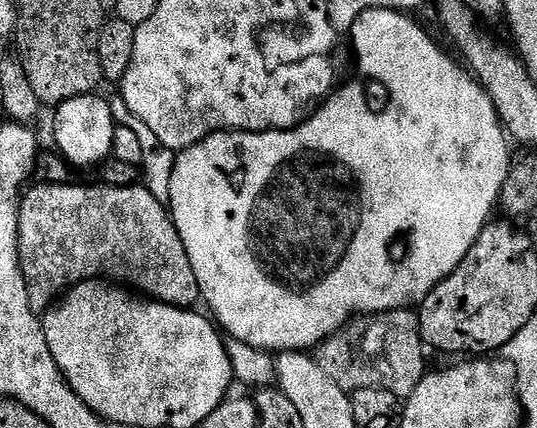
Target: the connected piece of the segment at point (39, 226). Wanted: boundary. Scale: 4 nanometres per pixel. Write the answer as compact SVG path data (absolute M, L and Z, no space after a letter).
M72 183L31 186L23 194L18 209L18 266L22 268L26 292L35 312L45 312L67 289L91 281L109 281L133 289L147 300L167 303L170 307L190 309L195 306L194 302L199 302L198 284L194 282L192 267L186 260L186 250L178 240L178 231L169 210L146 186L73 187Z

